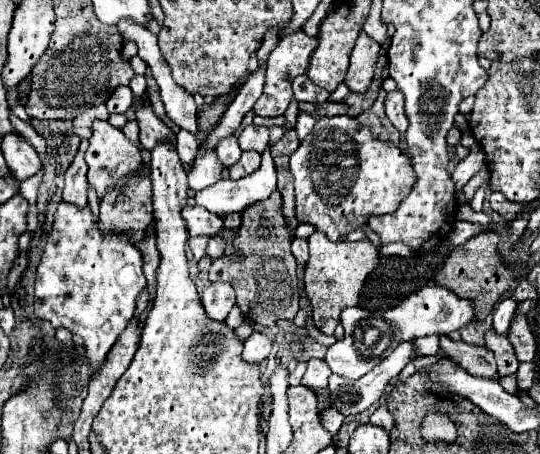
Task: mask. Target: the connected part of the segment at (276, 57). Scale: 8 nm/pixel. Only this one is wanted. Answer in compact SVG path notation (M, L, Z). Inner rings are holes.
M298 30L298 32L294 32L294 34L286 36L286 38L280 38L278 46L268 56L268 70L266 70L264 92L258 98L258 102L254 104L254 114L258 114L258 116L282 116L284 114L284 110L288 108L288 104L292 100L292 80L298 74L306 72L310 56L312 56L316 44L318 44L316 38L306 36L302 30Z

